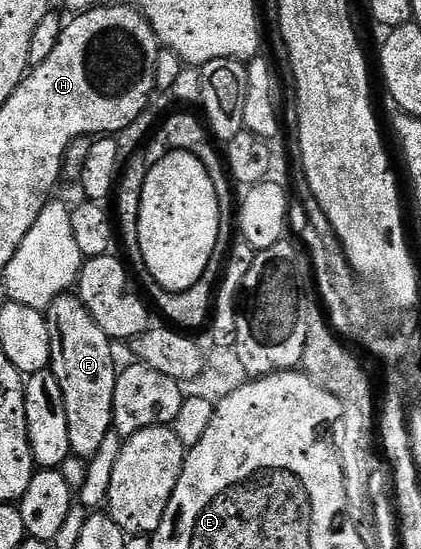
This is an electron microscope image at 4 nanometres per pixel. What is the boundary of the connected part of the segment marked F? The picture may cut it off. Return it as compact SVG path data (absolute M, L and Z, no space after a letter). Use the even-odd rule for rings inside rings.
M60 294L45 312L51 337L50 370L66 402L70 445L77 458L90 459L112 431L114 385L117 371L112 363L112 340L86 310L79 296Z

